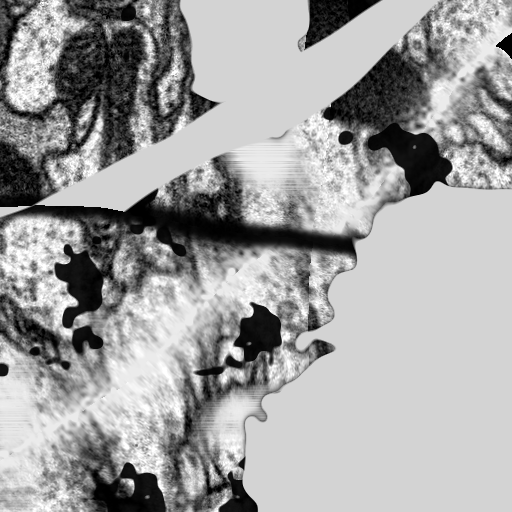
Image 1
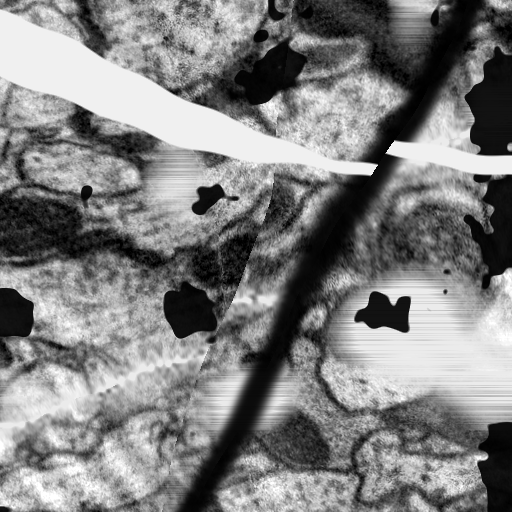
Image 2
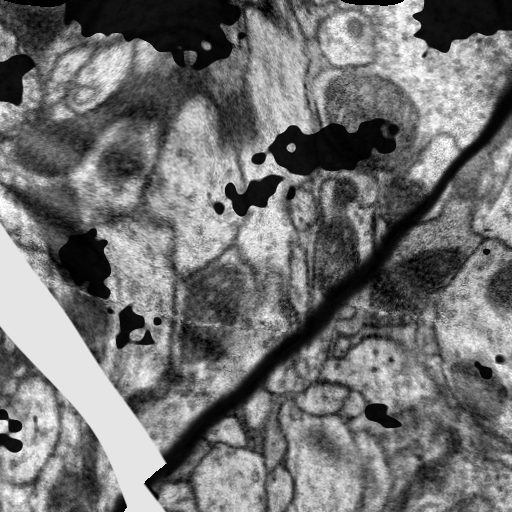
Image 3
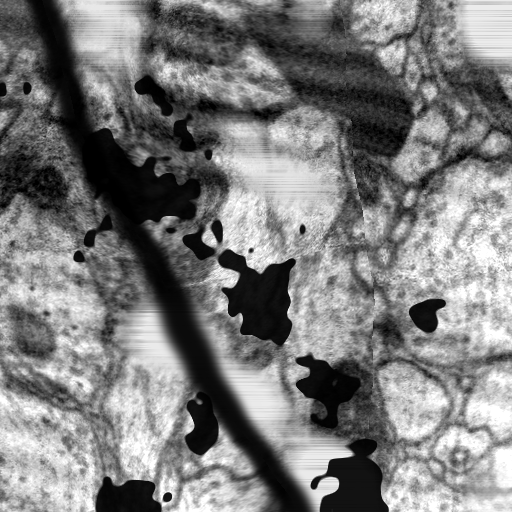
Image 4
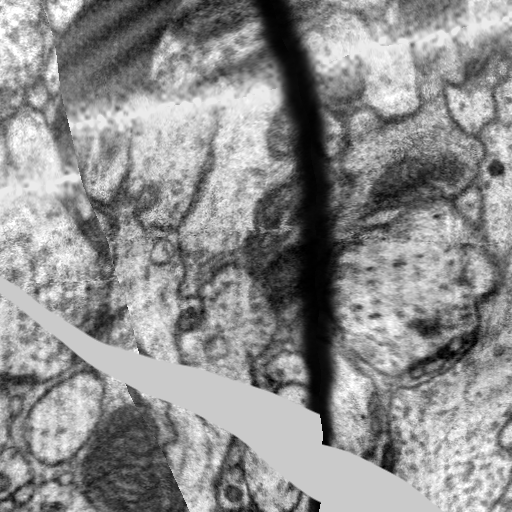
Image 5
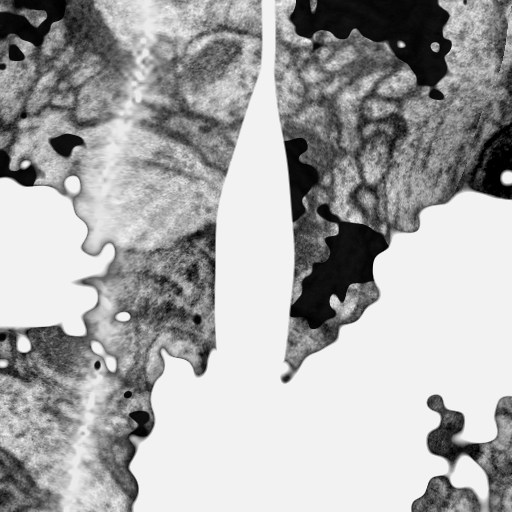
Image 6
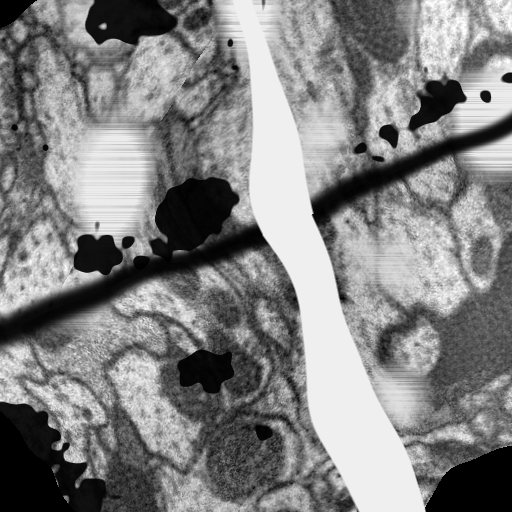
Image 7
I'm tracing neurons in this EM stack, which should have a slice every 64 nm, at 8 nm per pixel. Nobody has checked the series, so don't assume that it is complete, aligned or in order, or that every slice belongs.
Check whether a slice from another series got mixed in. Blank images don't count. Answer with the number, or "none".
6

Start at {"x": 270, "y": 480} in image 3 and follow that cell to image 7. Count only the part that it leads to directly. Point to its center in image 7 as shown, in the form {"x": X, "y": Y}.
{"x": 100, "y": 88}

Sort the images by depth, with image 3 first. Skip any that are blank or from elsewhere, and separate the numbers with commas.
3, 2, 7, 1, 5, 4

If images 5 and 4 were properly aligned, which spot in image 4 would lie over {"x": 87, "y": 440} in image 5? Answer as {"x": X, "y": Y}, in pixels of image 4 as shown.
{"x": 389, "y": 422}

